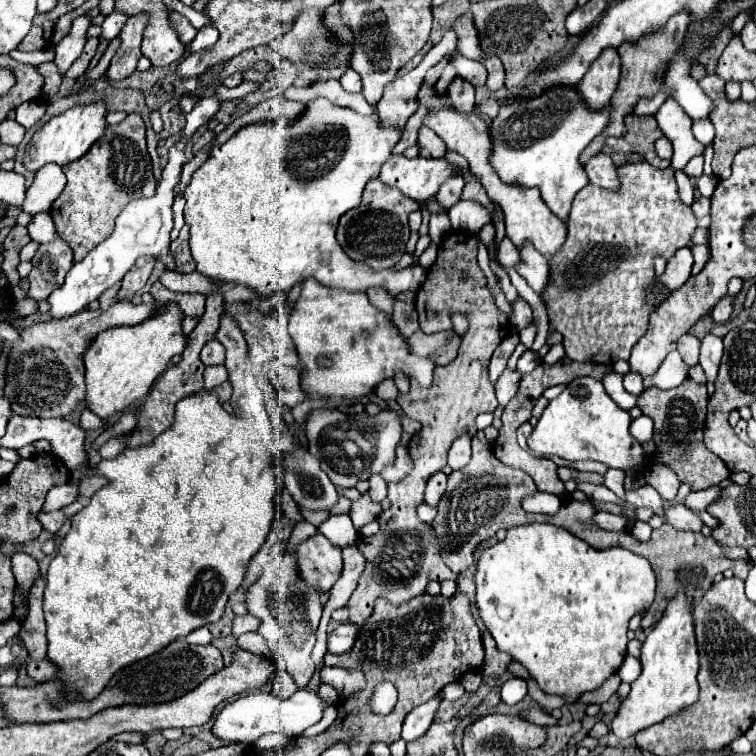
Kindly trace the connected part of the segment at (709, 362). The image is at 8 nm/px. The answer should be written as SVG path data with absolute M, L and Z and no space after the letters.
M707 334L701 340L701 356L699 356L699 364L705 370L707 382L713 384L717 378L717 370L719 370L719 362L724 353L723 340L719 336Z

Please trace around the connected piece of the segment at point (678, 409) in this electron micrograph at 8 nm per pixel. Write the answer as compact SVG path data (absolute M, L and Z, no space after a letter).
M685 380L681 386L673 390L661 390L657 386L651 386L641 392L637 406L645 416L649 416L655 422L655 434L659 436L655 440L655 452L649 456L649 464L665 464L673 472L679 474L679 480L683 484L689 484L693 492L705 490L713 484L719 484L729 478L729 468L725 462L715 456L711 450L703 444L703 432L705 432L705 414L707 414L707 386L697 384L693 380Z

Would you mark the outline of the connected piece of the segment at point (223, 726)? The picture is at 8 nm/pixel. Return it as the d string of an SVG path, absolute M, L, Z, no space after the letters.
M297 690L291 698L281 700L273 692L257 692L243 696L231 704L227 704L213 722L213 736L225 740L225 742L243 742L251 746L259 736L271 734L271 732L281 732L285 736L297 736L305 728L317 724L321 720L325 704L319 700L317 694Z

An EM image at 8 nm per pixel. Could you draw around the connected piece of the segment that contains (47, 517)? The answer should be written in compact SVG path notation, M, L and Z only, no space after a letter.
M77 502L71 504L71 506L65 506L65 508L57 510L57 512L47 512L47 514L45 512L39 512L37 518L41 520L41 524L43 524L45 530L57 534L61 530L61 526L65 524L65 520L67 520L67 514L65 512L75 512L75 510L79 510L79 504Z

